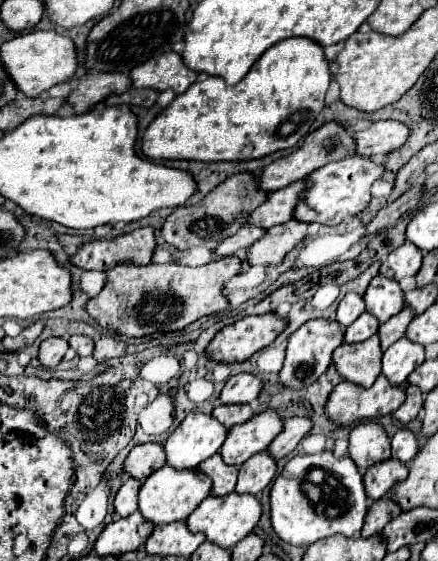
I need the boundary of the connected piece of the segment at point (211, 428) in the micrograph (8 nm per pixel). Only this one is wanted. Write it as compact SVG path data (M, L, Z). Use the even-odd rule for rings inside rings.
M189 413L165 443L167 463L171 463L175 469L195 469L201 461L209 459L221 449L225 437L227 437L227 429L225 425L215 421L215 417L205 413Z

